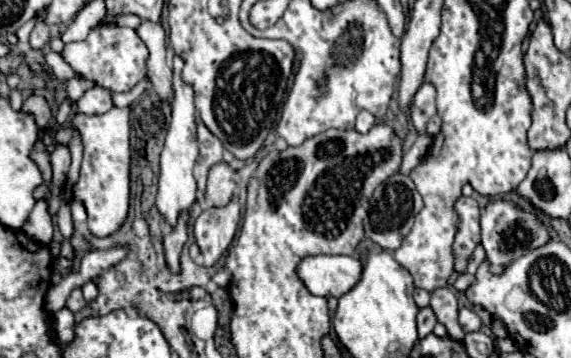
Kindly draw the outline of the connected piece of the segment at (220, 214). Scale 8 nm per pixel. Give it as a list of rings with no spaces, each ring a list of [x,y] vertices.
[[[233,197],[223,207],[211,207],[195,221],[195,241],[203,255],[203,265],[211,267],[231,245],[241,219],[239,199]]]

